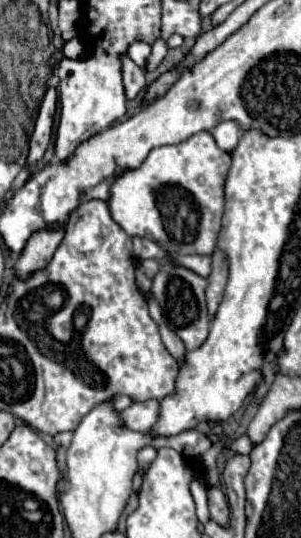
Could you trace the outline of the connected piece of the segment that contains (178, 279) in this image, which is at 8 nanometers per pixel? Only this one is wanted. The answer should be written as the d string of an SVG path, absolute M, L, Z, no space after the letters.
M168 256L158 260L160 270L152 278L152 296L162 308L164 320L172 332L180 336L184 342L186 350L196 350L204 344L206 340L206 328L208 328L208 312L206 312L206 300L204 300L204 290L206 290L206 278L198 276L196 272L172 262Z

